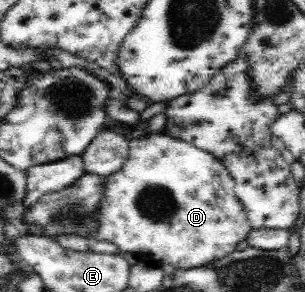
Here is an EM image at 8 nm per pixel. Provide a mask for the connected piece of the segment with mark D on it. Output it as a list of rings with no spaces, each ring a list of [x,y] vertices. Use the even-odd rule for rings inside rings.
[[[156,133],[153,135],[133,138],[129,141],[129,156],[126,163],[123,165],[119,172],[107,175],[104,181],[104,189],[102,194],[104,197],[97,203],[97,208],[91,213],[91,216],[96,219],[93,223],[95,230],[85,235],[86,240],[94,239],[94,241],[102,241],[112,243],[120,253],[133,253],[137,256],[139,261],[147,262],[155,265],[156,267],[161,264],[170,264],[174,268],[190,269],[196,266],[206,265],[208,262],[226,257],[228,253],[236,250],[236,245],[240,241],[246,240],[248,233],[251,230],[250,224],[247,222],[244,210],[240,202],[236,200],[234,194],[234,182],[232,178],[225,171],[223,163],[218,161],[215,157],[200,151],[190,145],[185,145],[181,141],[176,141],[167,135],[160,135]]]

